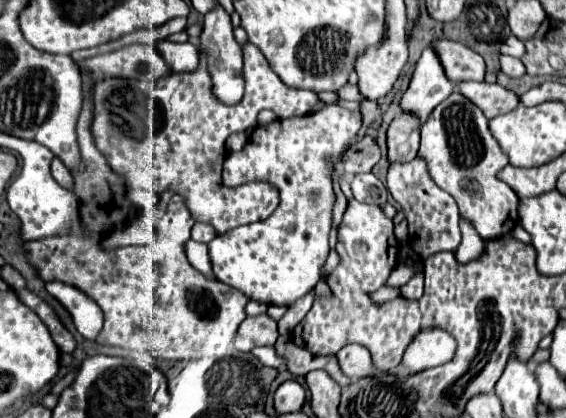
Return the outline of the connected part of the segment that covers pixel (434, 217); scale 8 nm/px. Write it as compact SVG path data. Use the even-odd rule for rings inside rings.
M418 155L408 165L390 165L388 183L390 195L402 205L402 211L408 219L410 229L410 245L418 253L420 259L426 259L440 251L456 251L460 245L460 229L458 229L458 205L456 201L442 191L428 175L424 159Z

